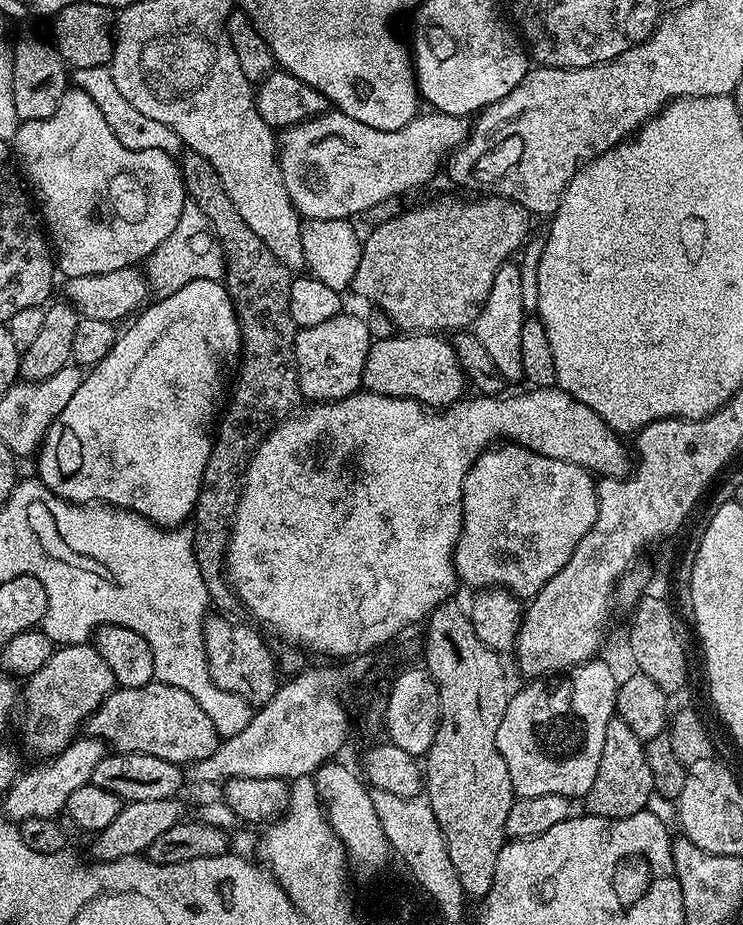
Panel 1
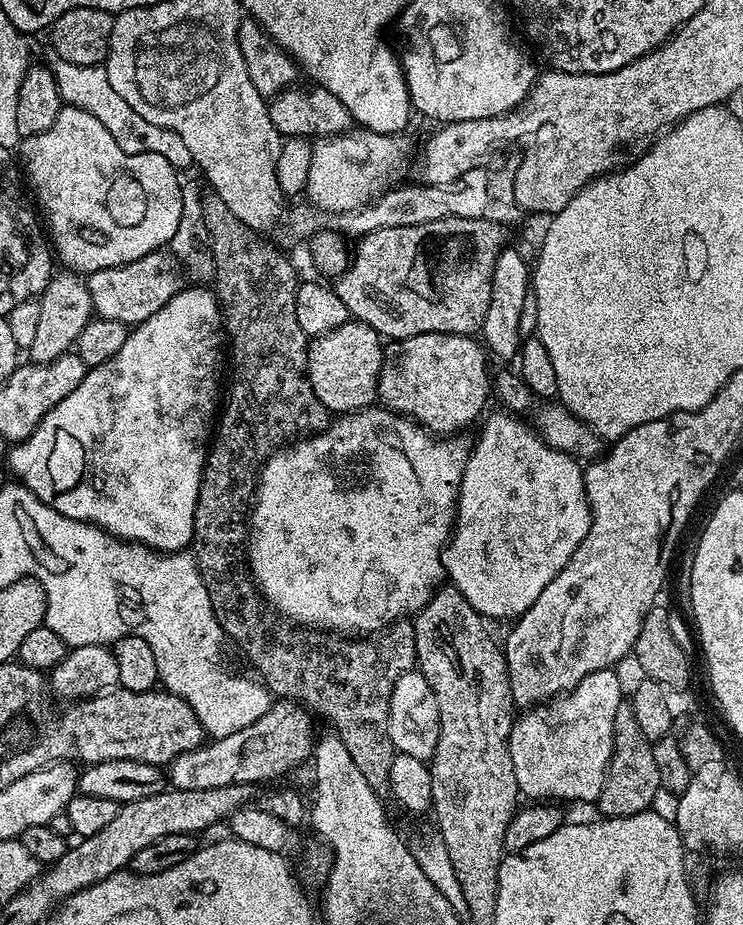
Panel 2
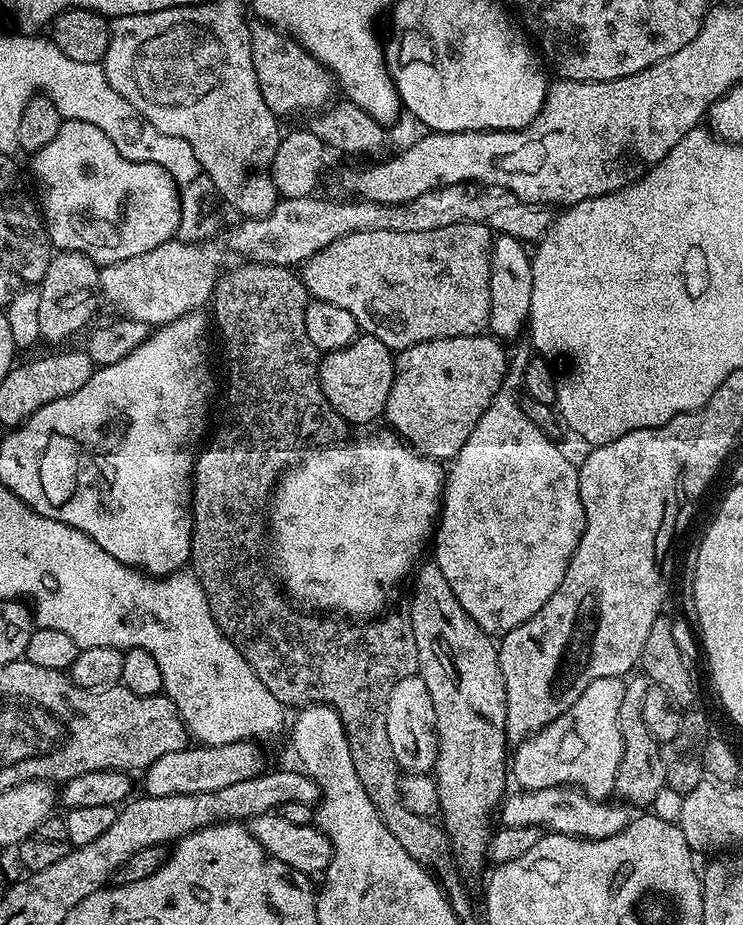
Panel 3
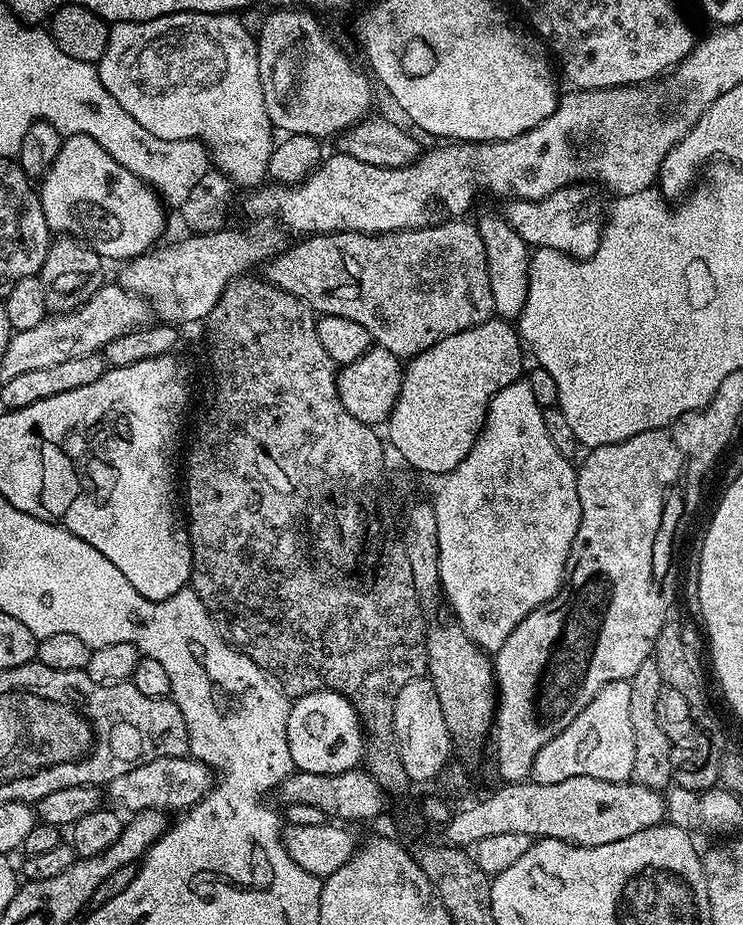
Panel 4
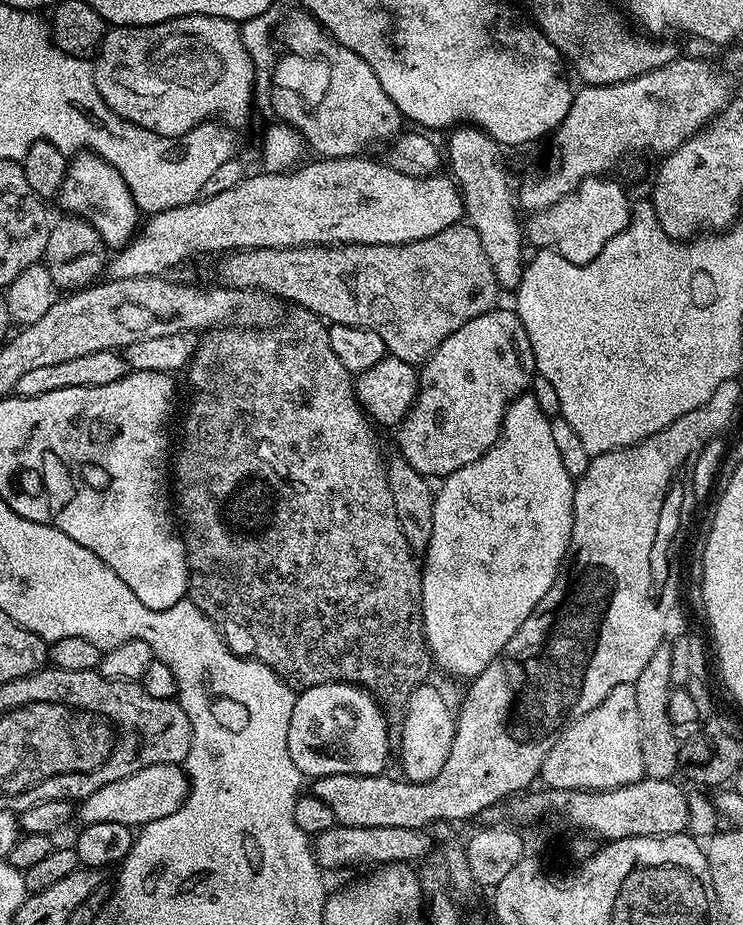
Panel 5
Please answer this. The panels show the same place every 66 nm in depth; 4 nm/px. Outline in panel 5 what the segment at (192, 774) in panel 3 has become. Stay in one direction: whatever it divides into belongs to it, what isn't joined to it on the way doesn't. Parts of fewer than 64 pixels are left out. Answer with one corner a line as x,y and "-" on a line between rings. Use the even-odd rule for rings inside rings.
179,764
146,766
126,778
122,778
118,782
110,782
106,786
94,790
94,794
84,797
78,804
78,820
80,816
81,825
94,822
118,822
129,826
143,826
158,818
166,818
170,814
174,814
174,810
181,808
185,798
188,797
188,785
188,774

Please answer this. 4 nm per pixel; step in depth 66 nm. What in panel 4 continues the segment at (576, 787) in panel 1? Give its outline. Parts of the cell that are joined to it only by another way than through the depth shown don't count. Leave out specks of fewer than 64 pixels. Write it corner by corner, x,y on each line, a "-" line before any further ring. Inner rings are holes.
615,680
598,694
538,754
532,763
531,779
538,784
566,782
566,778
598,778
606,782
623,784
632,780
634,768
634,722
630,722
630,686
627,680

